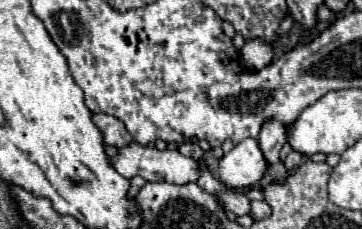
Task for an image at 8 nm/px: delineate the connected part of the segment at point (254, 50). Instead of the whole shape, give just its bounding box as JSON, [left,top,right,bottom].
[240,41,272,71]

